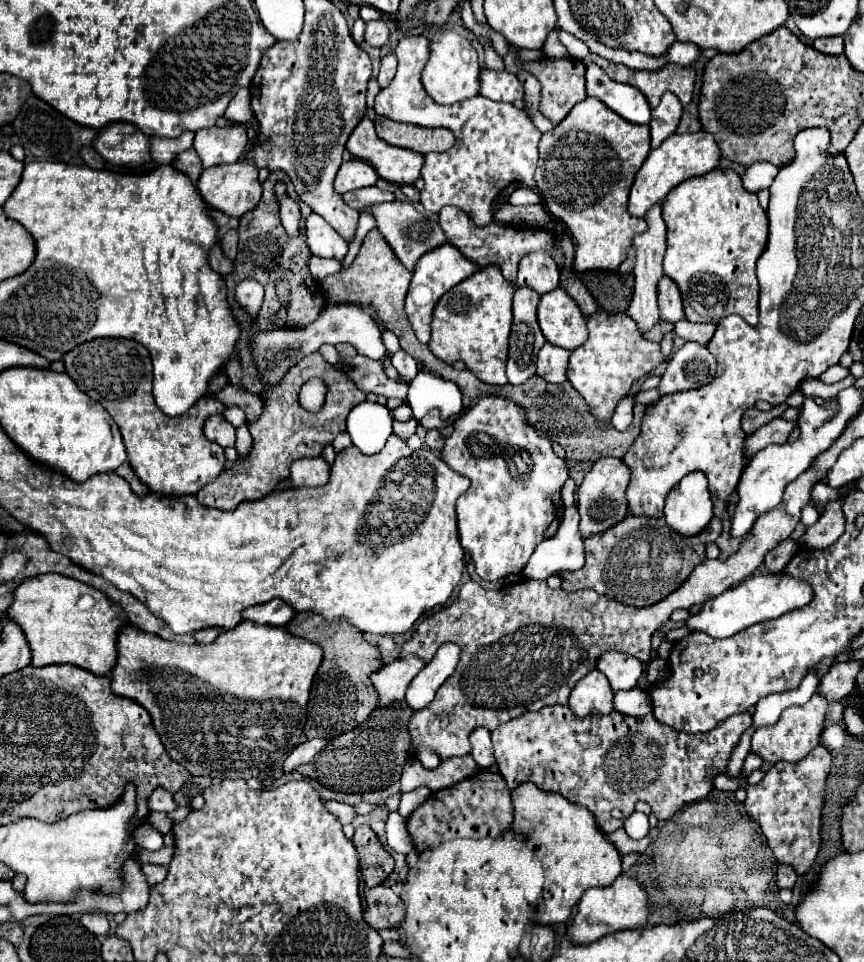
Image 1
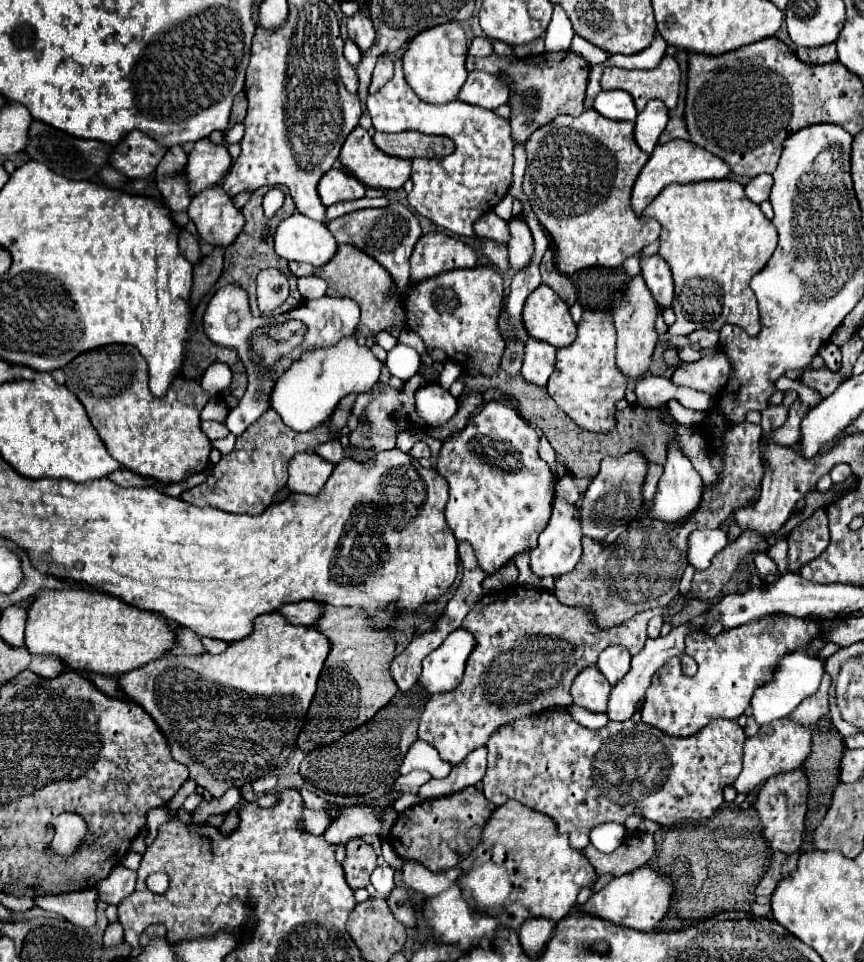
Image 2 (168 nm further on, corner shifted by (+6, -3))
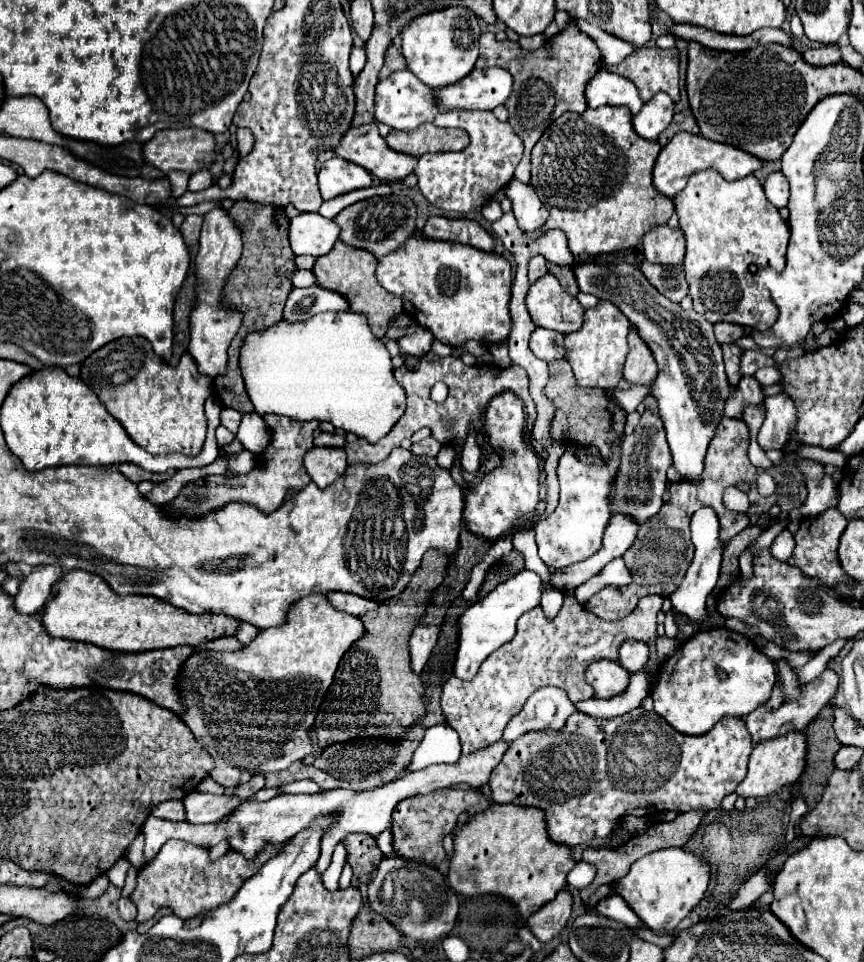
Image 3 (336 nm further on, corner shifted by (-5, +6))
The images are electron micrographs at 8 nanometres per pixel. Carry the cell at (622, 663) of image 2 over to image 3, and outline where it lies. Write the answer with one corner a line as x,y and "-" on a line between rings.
630,639
620,647
620,665
630,673
640,671
646,665
648,657
650,657
650,647
644,641

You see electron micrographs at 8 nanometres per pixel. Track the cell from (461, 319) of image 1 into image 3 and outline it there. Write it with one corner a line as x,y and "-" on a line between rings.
422,231
408,239
400,251
378,259
378,283
404,303
404,311
422,327
430,329
438,341
458,347
468,339
484,345
504,341
512,329
508,311
512,273
510,263
470,245
428,241

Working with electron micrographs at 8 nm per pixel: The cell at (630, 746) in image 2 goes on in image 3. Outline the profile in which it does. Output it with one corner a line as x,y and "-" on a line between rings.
636,707
636,709
628,711
626,715
620,715
620,717
614,717
614,719
596,719
596,717
590,717
590,715
584,715
584,713
572,713
568,717
566,725
560,731
552,731
552,729
530,731
530,733
518,737
516,741
512,741
508,751
504,753
500,765
490,773
488,785
492,789
492,801
494,803
514,803
514,805
522,805
522,807
538,807
538,809
542,809
546,825
548,825
548,835
552,837
552,841
556,841
560,845
568,845
568,847
590,845
594,839
608,837
612,833
612,827
626,815
644,817
644,815
662,813
662,811
682,813
682,811
700,809
700,807
704,807
704,809
718,809
722,799
726,795
734,793
736,785
746,777
746,767
748,767
748,757
750,757
752,747
754,747
752,745
752,737
750,737
750,733
748,733
748,729
746,729
746,725
744,725
744,721
740,717
724,717
706,735
690,737
690,735
676,733
676,729
672,729
660,715
656,715
654,711
646,711
642,707

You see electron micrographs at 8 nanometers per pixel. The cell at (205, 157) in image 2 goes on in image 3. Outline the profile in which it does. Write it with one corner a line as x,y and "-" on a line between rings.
198,171
190,177
190,183
188,183
188,191
202,191
206,187
212,185
212,175
210,171

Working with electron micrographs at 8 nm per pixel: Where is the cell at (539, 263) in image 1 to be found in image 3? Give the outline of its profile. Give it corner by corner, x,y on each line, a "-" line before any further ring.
516,177
506,185
506,197
512,201
512,213
518,221
518,227
524,233
536,233
548,219
548,211
538,199
532,185
516,181

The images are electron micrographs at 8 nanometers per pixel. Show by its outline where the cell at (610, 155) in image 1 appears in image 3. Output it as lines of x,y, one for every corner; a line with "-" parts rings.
598,107
586,109
582,115
564,113
558,117
532,149
530,185
536,189
540,201
550,213
544,231
562,229
568,237
570,251
576,255
614,253
636,247
652,225
666,223
674,213
672,199
658,193
652,183
652,167
660,149
658,141
648,141
636,135
632,113
624,107

